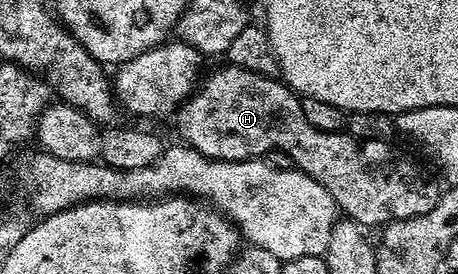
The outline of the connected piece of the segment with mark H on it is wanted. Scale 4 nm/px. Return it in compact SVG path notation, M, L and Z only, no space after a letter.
M229 63L222 65L221 69L214 70L209 77L207 74L199 82L196 92L175 110L179 140L189 149L215 161L250 161L263 158L276 149L282 151L290 155L295 168L310 175L310 179L322 183L322 187L330 191L330 195L336 200L337 210L345 218L356 221L363 227L383 227L392 221L424 216L438 203L442 192L441 182L436 182L414 158L407 157L400 149L395 149L391 140L360 140L352 137L347 131L322 131L314 127L310 119L306 119L300 109L301 98L289 89L283 80L264 77Z

